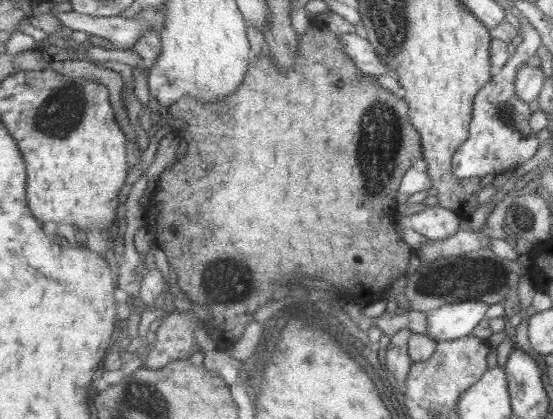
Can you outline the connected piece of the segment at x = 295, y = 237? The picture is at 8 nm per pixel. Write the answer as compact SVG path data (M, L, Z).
M312 20L307 32L304 32L302 37L297 38L297 56L294 59L293 66L290 66L289 71L280 72L276 67L276 64L272 61L270 56L267 55L266 51L263 52L262 56L255 57L253 62L250 62L248 73L246 74L246 82L242 82L242 84L235 90L235 93L229 94L229 97L221 100L219 104L211 104L211 103L199 103L197 99L193 99L193 97L184 97L180 102L177 102L173 107L168 109L169 114L175 119L182 119L187 122L187 126L185 127L185 131L176 132L181 138L185 139L187 142L186 154L182 161L176 162L172 167L166 167L164 171L159 175L157 179L156 189L154 190L154 195L152 196L151 206L147 203L143 205L145 209L145 224L151 228L151 226L155 226L155 228L151 228L151 230L155 230L157 232L157 247L161 248L165 254L167 255L167 262L169 263L169 269L174 271L177 274L177 288L176 290L182 290L187 294L187 298L195 304L200 304L202 306L207 306L210 308L210 315L203 320L204 326L206 326L206 331L208 335L213 339L213 342L217 349L223 351L227 351L235 342L239 340L241 334L243 334L243 328L247 326L248 322L253 320L255 310L259 308L259 306L263 306L265 302L269 302L271 300L271 296L273 296L273 292L277 290L277 288L281 288L281 286L285 286L285 288L305 288L309 289L309 286L306 287L303 284L287 284L289 282L289 278L291 276L301 276L304 278L312 278L317 280L324 280L325 282L329 282L334 290L338 290L339 292L343 292L345 296L345 300L347 302L353 302L353 304L358 304L359 307L364 307L369 304L371 301L375 301L376 299L381 299L388 292L389 285L392 281L395 281L404 270L408 268L408 258L413 253L410 247L400 239L398 233L396 233L396 209L399 204L396 202L396 190L398 189L401 177L403 173L411 167L411 163L422 158L422 152L420 147L420 136L419 133L413 128L413 125L410 123L408 117L408 105L405 101L402 100L399 94L394 95L387 90L379 87L379 85L375 82L375 76L365 74L361 70L359 70L350 58L347 58L340 51L340 43L339 36L335 36L335 34L329 32L327 28L323 24L315 22Z

